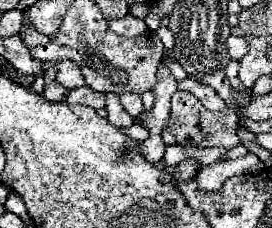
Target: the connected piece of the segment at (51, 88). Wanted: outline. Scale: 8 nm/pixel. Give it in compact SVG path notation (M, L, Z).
M49 68L45 74L43 74L43 78L45 78L45 90L43 90L43 98L47 98L49 102L65 102L65 98L67 98L67 90L63 90L63 86L59 86L57 82L55 82L55 70L53 68Z

